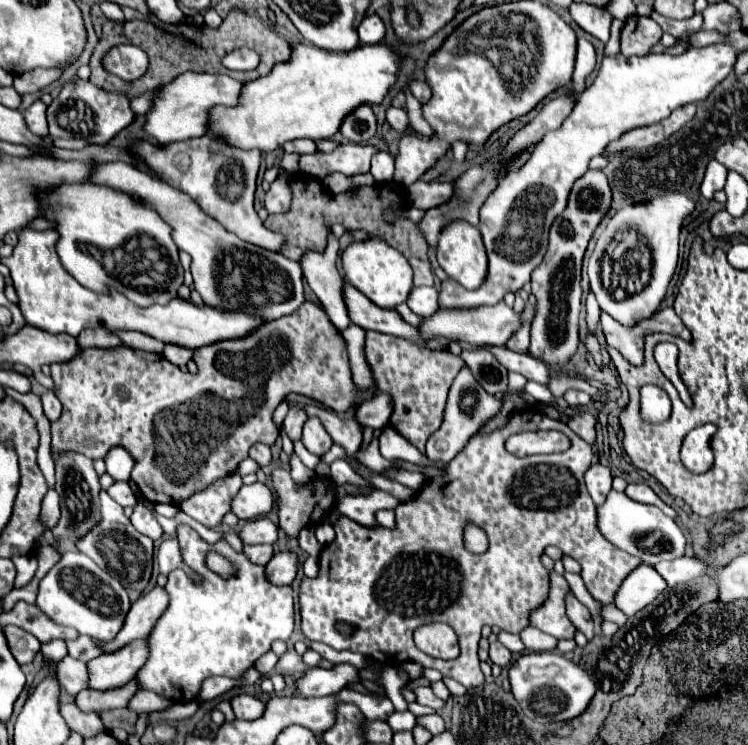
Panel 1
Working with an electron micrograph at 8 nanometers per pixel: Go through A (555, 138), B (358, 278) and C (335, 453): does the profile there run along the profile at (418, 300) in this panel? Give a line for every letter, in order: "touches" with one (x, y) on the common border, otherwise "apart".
A: touches (437, 301)
B: touches (412, 286)
C: apart

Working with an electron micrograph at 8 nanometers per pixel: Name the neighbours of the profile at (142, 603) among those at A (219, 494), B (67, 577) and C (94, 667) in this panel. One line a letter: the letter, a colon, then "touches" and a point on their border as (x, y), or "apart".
A: apart
B: touches (119, 628)
C: touches (123, 646)

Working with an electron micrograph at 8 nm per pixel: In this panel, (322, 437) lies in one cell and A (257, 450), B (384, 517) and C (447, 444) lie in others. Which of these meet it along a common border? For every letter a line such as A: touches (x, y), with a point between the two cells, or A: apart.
A: apart
B: apart
C: apart

